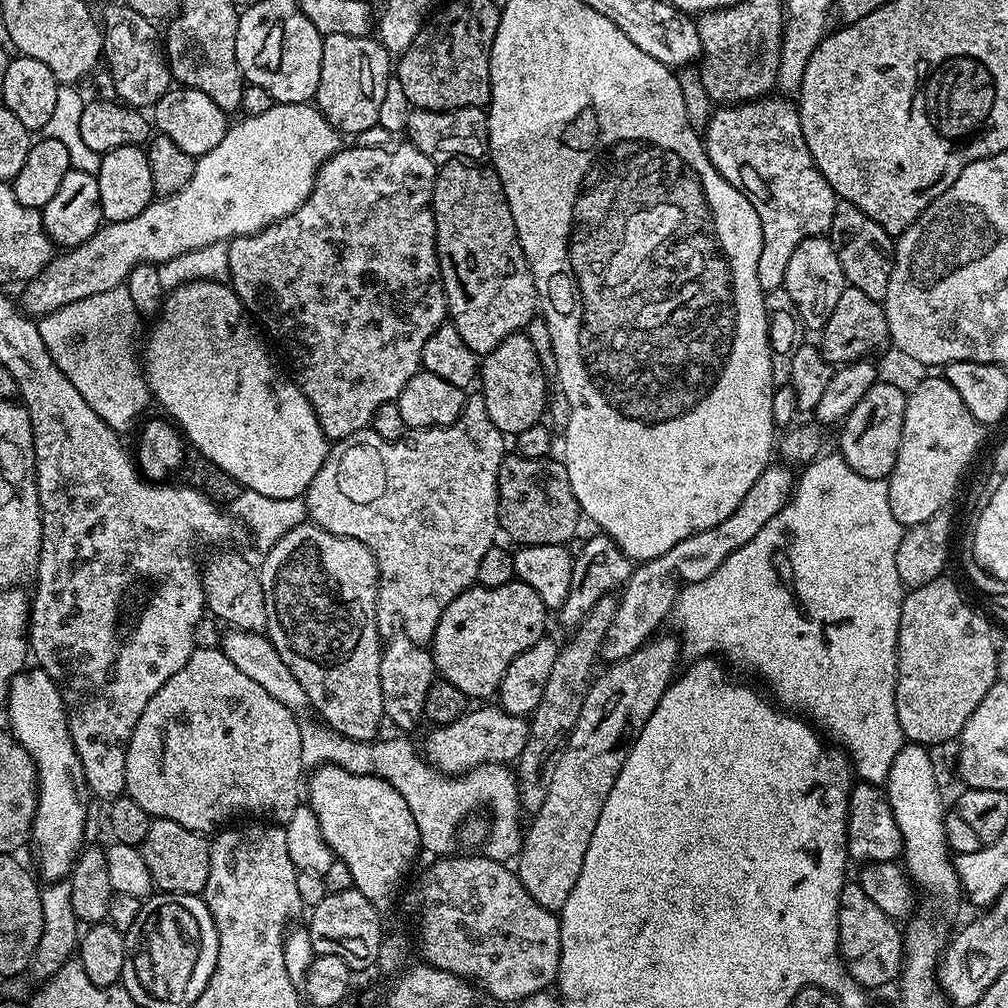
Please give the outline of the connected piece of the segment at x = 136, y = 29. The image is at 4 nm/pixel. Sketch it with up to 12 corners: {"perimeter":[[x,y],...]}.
{"perimeter":[[127,4],[100,14],[115,97],[148,110],[171,89],[157,25]]}

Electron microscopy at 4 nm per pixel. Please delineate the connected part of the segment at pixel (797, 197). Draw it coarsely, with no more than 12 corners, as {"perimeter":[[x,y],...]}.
{"perimeter":[[772,94],[717,107],[712,165],[762,222],[758,286],[783,288],[838,203]]}

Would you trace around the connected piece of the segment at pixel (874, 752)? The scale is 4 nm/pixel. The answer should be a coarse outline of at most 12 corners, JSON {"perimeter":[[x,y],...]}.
{"perimeter":[[839,454],[674,609],[883,785],[905,525]]}

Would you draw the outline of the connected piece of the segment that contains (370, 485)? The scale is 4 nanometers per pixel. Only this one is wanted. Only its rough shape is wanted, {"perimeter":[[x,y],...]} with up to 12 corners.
{"perimeter":[[505,433],[328,449],[307,519],[383,568],[381,637],[431,645],[495,545]]}

